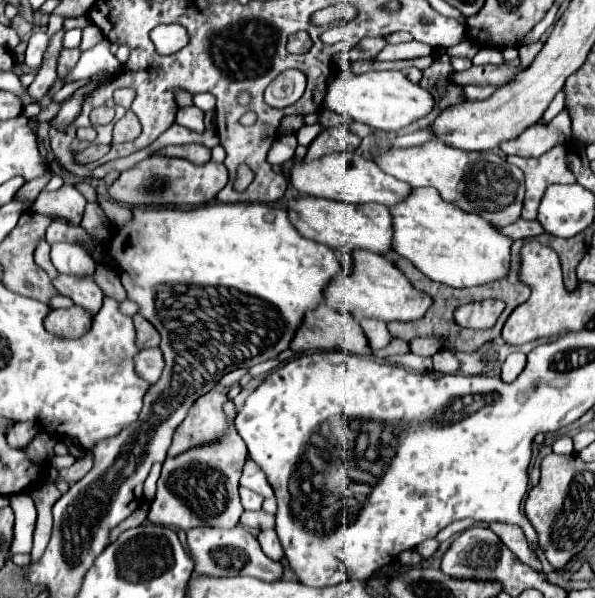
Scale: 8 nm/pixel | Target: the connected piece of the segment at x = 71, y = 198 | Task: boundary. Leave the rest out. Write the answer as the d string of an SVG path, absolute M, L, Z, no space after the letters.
M65 183L55 193L39 193L37 201L33 203L33 211L41 215L61 217L69 225L79 225L85 205L85 197L73 185Z

